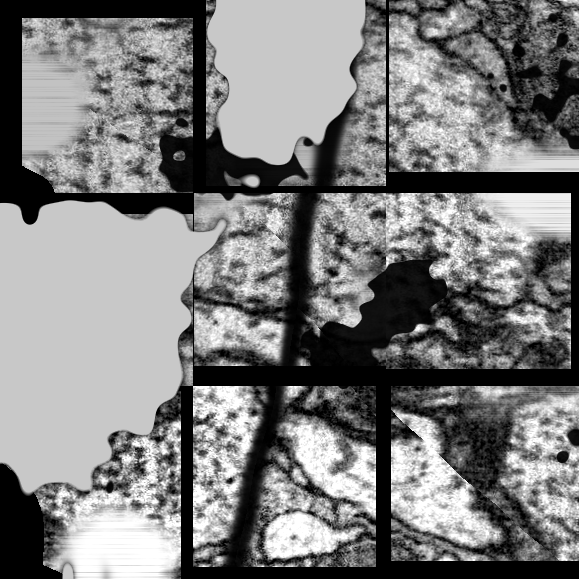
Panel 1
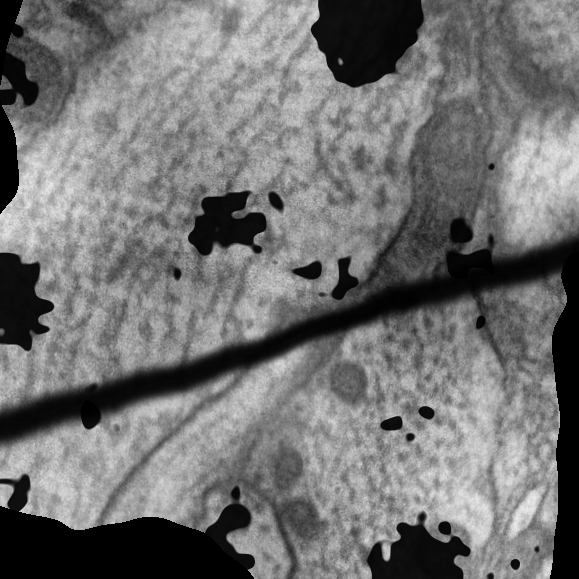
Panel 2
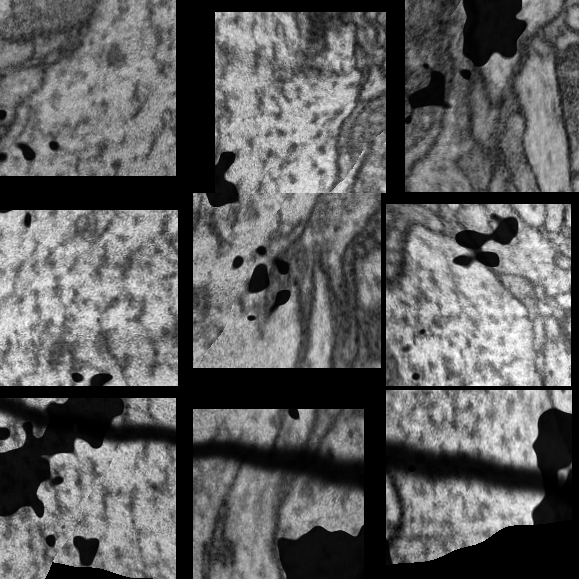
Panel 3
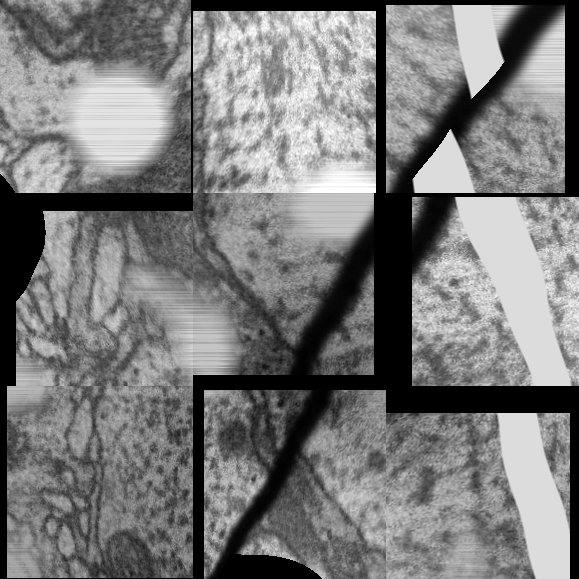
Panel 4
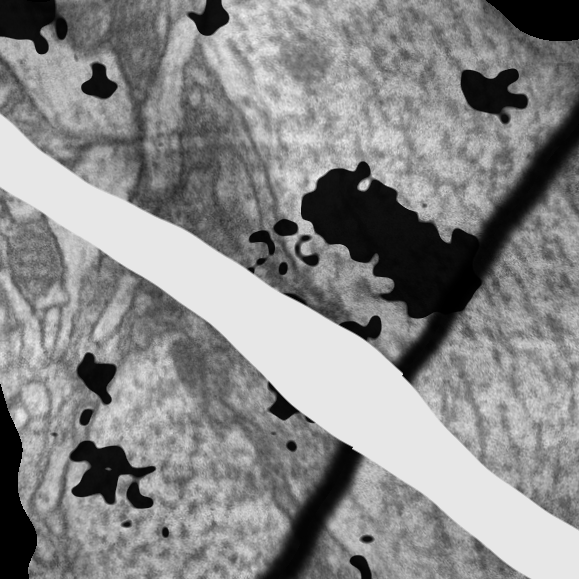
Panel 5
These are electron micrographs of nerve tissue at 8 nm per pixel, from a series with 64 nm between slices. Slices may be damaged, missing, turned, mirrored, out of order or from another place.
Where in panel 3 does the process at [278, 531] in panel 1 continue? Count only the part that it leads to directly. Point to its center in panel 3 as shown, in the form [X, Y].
[538, 85]

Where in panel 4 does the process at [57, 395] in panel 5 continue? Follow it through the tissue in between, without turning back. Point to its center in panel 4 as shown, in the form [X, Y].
[48, 348]

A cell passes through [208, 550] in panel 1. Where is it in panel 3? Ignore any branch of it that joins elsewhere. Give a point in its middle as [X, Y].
[517, 284]

